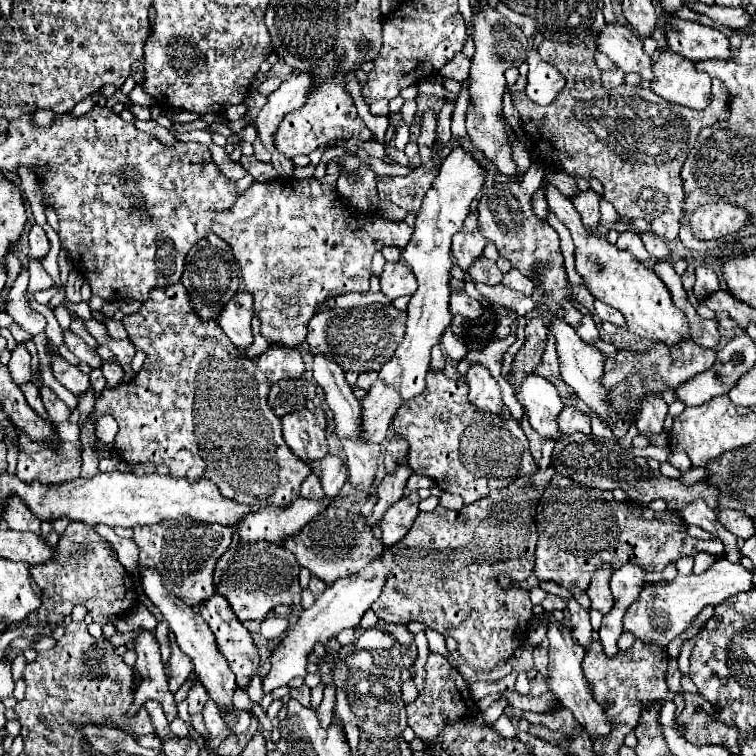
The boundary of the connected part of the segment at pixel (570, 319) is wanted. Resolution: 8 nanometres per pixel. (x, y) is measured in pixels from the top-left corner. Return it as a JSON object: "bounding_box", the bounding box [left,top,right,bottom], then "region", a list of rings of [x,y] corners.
{"bounding_box":[563,302,583,326],"region":[[[563,302],[563,308],[565,308],[565,322],[571,324],[571,326],[579,326],[583,314],[577,308],[573,308],[571,304],[567,304],[567,302]]]}

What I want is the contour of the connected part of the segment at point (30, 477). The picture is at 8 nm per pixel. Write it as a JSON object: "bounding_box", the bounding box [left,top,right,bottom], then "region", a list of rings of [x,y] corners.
{"bounding_box":[17,432,81,484],"region":[[[21,432],[21,452],[17,464],[17,476],[23,482],[41,482],[41,484],[63,484],[79,478],[81,470],[81,452],[69,444],[61,442],[61,454],[49,452],[43,444],[33,444]]]}

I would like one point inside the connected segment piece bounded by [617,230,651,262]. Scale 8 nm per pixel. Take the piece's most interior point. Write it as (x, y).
(629, 240)

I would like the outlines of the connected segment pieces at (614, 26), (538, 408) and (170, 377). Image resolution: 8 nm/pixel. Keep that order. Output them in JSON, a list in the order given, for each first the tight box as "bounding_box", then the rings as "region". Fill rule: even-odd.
[{"bounding_box":[595,22,653,80],"region":[[[621,22],[605,24],[597,32],[595,46],[599,52],[609,56],[623,72],[637,72],[645,80],[653,80],[651,58],[643,52],[641,38]]]},{"bounding_box":[515,376,565,440],"region":[[[527,376],[521,388],[515,390],[517,400],[525,408],[533,430],[547,440],[561,440],[565,434],[557,426],[557,418],[563,410],[557,388],[543,376]]]},{"bounding_box":[93,284,311,506],"region":[[[183,284],[155,288],[153,296],[149,296],[135,314],[123,318],[123,324],[129,340],[137,350],[147,354],[147,360],[133,382],[117,388],[105,388],[97,396],[93,418],[111,414],[119,424],[113,452],[131,466],[153,462],[155,466],[167,466],[173,476],[185,476],[189,480],[201,476],[209,478],[221,488],[223,496],[241,504],[285,506],[297,500],[301,480],[305,480],[311,468],[285,444],[281,436],[281,418],[269,406],[267,396],[269,388],[277,380],[301,378],[305,374],[301,350],[269,344],[263,354],[245,358],[245,354],[241,354],[225,336],[217,320],[203,320],[197,316]]]}]

